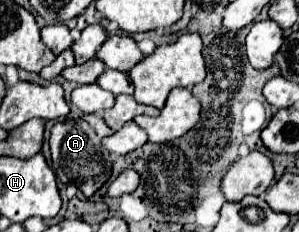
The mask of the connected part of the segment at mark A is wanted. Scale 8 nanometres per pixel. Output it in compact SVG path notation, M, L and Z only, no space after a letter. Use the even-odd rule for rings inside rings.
M82 115L80 119L66 119L52 127L50 133L50 151L52 151L52 169L64 185L76 185L86 199L90 199L112 173L112 159L108 149L102 145L102 139L114 131L104 123L102 115Z

